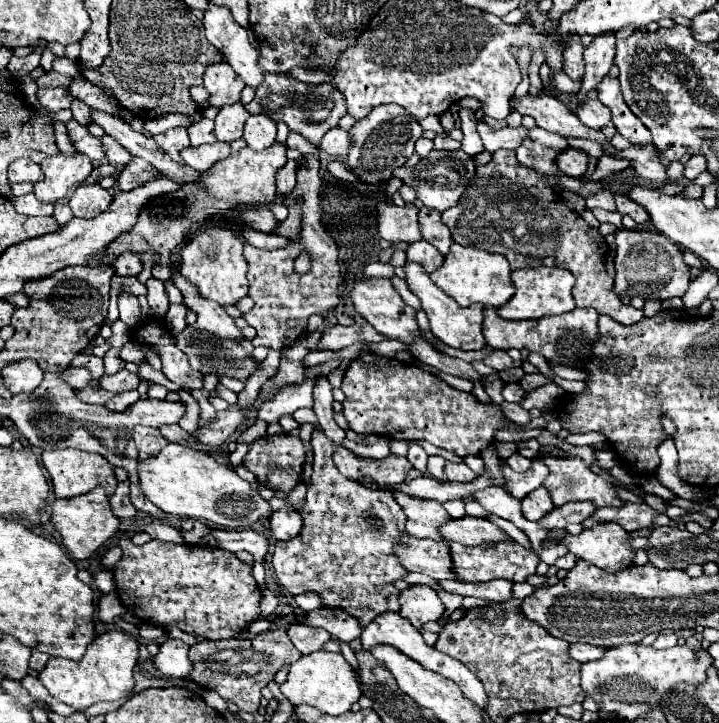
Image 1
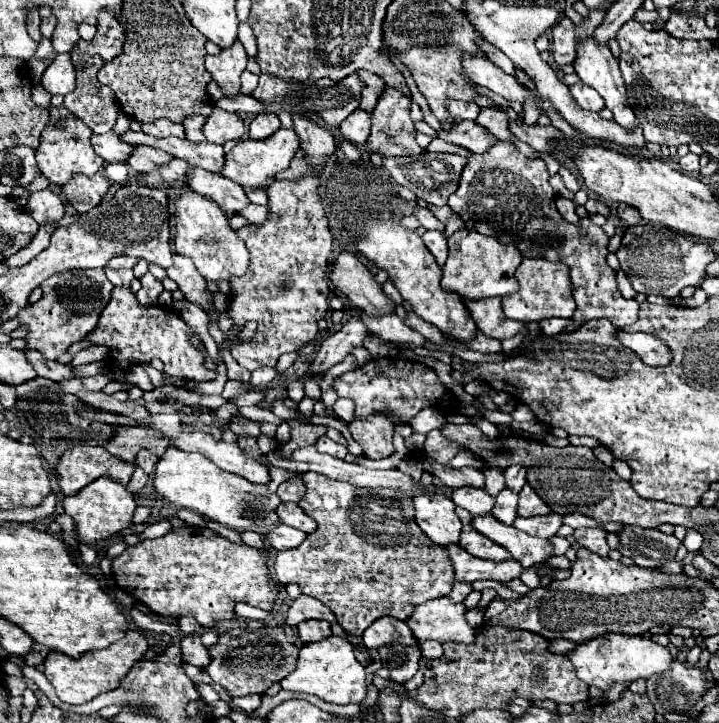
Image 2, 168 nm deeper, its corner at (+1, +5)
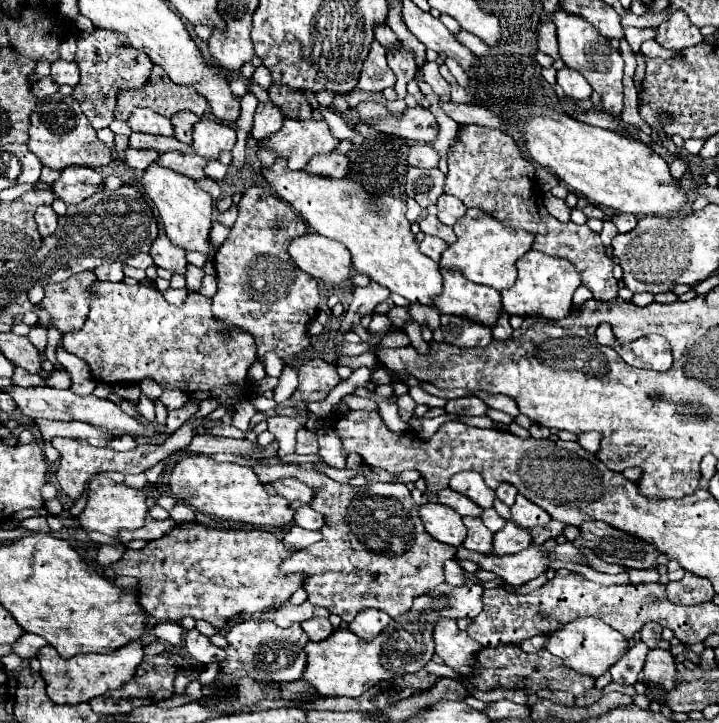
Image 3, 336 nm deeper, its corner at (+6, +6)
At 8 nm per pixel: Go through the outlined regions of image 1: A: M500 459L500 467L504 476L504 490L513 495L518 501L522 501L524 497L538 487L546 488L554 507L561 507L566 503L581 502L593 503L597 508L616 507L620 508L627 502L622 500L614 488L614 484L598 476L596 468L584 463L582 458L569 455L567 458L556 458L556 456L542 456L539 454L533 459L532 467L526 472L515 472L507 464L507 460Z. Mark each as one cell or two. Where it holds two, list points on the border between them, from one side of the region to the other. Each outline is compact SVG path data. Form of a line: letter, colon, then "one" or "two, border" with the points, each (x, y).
A: two, border (536, 459), (548, 470), (547, 475), (540, 484), (541, 486)

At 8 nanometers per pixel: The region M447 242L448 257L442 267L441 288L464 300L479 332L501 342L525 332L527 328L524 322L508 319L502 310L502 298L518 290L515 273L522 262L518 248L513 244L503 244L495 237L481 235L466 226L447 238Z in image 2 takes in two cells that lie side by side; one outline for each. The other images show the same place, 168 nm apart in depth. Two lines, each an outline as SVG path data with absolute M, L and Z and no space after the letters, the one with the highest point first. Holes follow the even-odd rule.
M472 228L459 229L451 237L447 238L448 257L445 265L442 267L441 288L459 295L463 300L478 300L493 298L496 296L505 298L513 295L518 290L518 281L515 278L517 267L522 262L521 252L513 244L503 244L497 238L481 235Z
M502 297L464 300L464 303L471 312L471 317L475 320L479 332L492 339L502 342L527 329L524 322L508 319L503 314Z

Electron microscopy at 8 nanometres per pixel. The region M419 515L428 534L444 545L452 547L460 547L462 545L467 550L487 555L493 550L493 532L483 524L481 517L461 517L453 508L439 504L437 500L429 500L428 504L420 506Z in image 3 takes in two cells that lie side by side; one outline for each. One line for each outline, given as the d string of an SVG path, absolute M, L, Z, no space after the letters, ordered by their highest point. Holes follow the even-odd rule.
M429 500L428 504L419 507L419 515L428 534L430 534L432 538L436 538L436 541L442 542L447 546L460 547L466 539L466 525L464 524L462 517L459 516L453 508L444 506L444 504L439 504L437 500Z
M462 517L462 520L467 528L467 536L461 545L467 550L489 555L493 550L493 532L483 524L481 517Z

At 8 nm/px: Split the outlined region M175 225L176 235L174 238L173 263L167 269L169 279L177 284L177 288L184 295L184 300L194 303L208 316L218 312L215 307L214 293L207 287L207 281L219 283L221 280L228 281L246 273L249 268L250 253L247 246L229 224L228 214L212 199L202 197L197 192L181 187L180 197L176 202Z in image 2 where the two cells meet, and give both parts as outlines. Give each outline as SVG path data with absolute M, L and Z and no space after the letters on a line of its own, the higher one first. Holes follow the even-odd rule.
M183 186L176 206L177 233L173 242L176 254L191 259L194 267L207 281L219 283L223 279L228 281L246 273L250 253L245 243L238 238L236 229L229 224L228 214L217 203Z
M172 254L172 260L171 267L166 270L167 275L177 284L185 297L184 300L194 303L208 316L218 312L214 293L209 291L205 278L194 267L193 261L179 254Z

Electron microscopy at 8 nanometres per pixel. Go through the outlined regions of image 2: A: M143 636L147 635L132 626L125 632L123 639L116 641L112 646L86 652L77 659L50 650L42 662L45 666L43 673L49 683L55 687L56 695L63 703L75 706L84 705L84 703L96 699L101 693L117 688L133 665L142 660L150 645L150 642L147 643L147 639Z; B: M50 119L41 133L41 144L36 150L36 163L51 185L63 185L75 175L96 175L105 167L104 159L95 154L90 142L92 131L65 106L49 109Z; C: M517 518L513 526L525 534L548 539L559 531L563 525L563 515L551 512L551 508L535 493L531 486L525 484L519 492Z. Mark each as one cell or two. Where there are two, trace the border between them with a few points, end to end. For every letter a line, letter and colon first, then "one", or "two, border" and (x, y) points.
A: one
B: one
C: two, border (550, 512), (531, 517), (518, 517)

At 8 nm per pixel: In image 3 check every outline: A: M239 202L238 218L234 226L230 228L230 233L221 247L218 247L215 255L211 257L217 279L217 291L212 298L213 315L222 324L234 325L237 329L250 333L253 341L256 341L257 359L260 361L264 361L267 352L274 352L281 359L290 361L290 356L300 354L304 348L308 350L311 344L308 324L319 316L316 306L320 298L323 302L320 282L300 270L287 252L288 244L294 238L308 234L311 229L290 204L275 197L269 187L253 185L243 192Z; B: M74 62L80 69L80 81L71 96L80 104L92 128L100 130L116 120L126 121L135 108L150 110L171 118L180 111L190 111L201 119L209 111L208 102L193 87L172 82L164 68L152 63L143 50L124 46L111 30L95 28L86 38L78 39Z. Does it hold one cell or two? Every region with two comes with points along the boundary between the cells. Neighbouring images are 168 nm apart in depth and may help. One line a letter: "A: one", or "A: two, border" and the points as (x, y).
A: one
B: two, border (155, 65), (143, 86), (124, 89), (118, 95), (112, 111), (115, 118)

